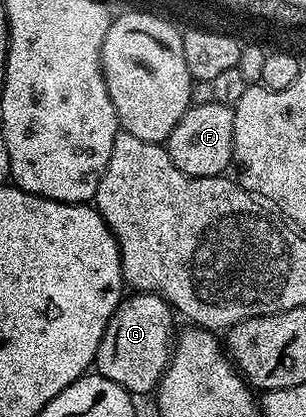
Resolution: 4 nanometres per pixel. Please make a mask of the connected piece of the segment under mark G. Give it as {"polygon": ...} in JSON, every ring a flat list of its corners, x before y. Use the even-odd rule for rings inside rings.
{"polygon":[[127,293,116,308,116,312,108,320,104,328,104,336,100,336,100,348,96,348,93,369,108,380,112,380,112,384,120,384,120,388,127,390,131,396,146,394,149,390,150,393,157,391,162,373,170,365,172,357,172,343,176,338,174,318,176,319,175,311,159,294]]}

